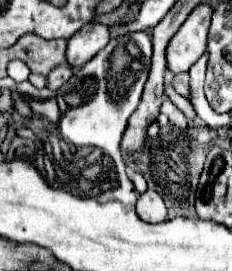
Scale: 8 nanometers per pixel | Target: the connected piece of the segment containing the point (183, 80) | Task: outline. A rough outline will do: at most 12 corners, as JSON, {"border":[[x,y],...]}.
{"border":[[190,74],[174,76],[174,90],[190,98]]}

